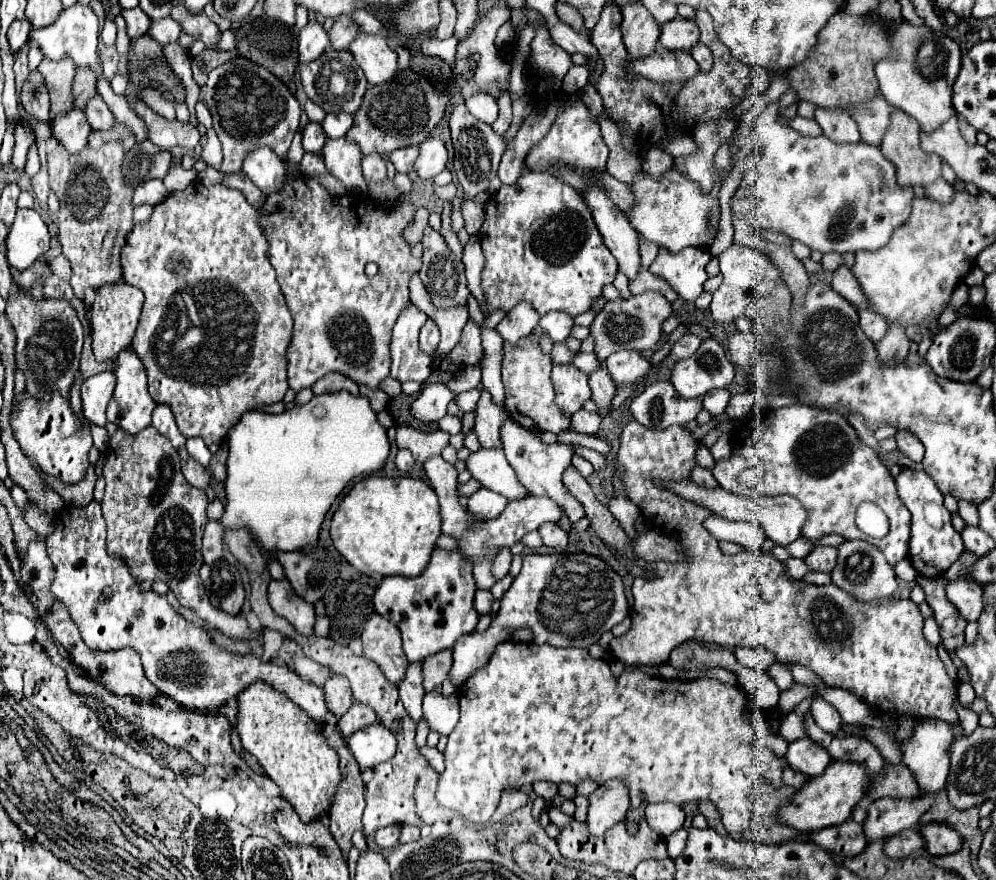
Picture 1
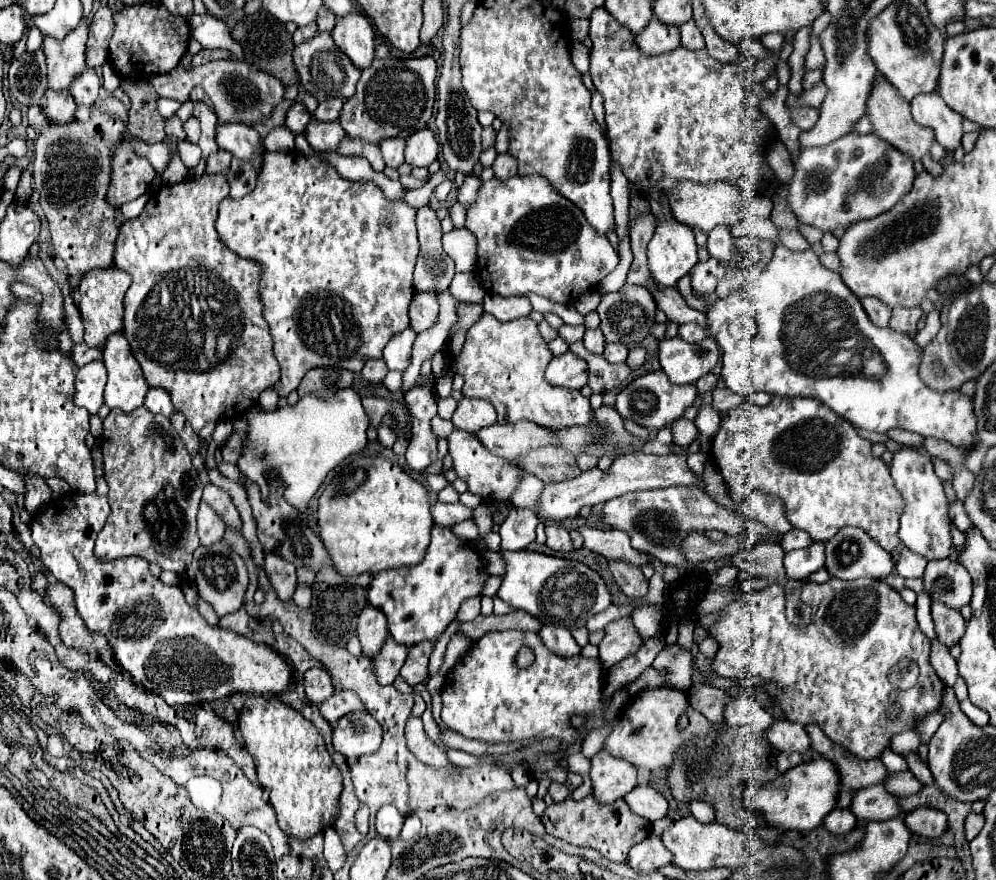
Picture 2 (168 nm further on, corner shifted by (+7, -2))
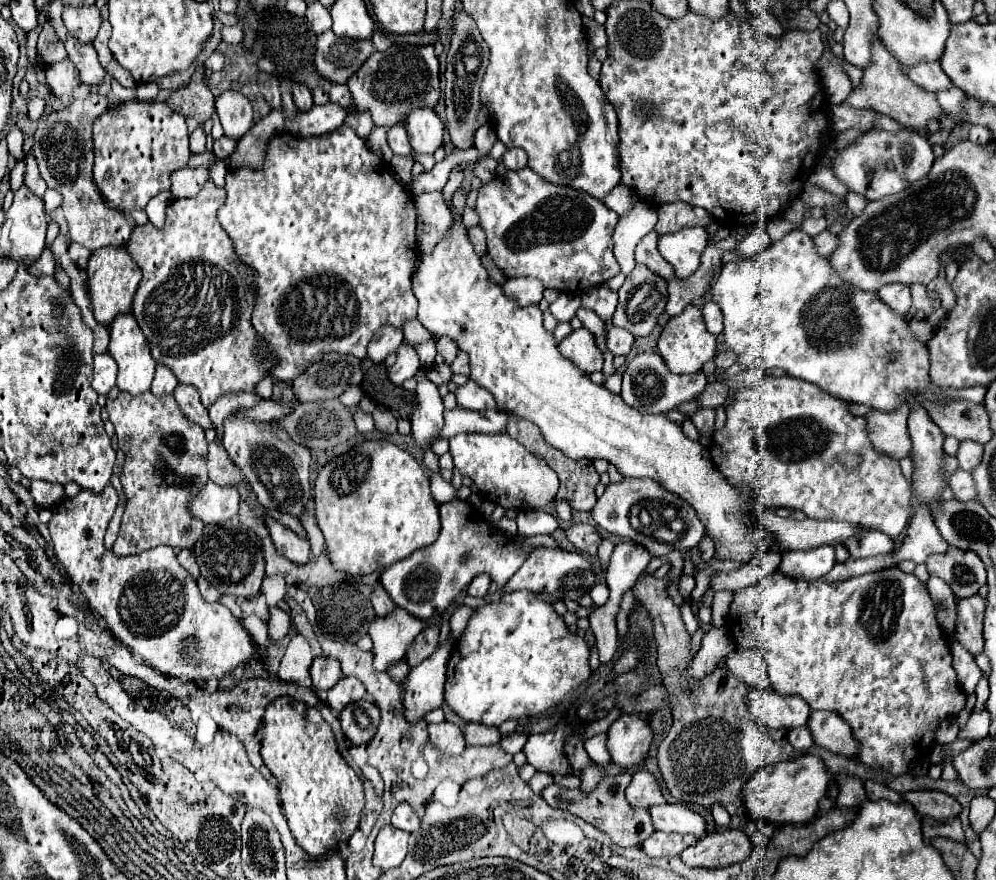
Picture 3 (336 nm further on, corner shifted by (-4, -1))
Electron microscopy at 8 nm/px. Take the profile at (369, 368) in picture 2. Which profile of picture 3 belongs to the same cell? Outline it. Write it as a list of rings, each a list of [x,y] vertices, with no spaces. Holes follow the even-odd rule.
[[[384,325],[376,331],[374,339],[368,345],[368,355],[372,357],[374,363],[380,363],[386,359],[388,353],[392,353],[394,349],[398,349],[398,345],[404,341],[402,329],[396,329],[392,325]]]

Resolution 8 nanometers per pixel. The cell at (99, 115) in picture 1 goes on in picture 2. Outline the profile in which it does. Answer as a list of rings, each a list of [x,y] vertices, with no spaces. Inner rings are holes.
[[[85,68],[85,72],[79,76],[79,80],[75,80],[75,84],[71,86],[71,96],[75,98],[75,102],[79,106],[93,108],[97,104],[97,100],[101,96],[101,80],[93,68]]]

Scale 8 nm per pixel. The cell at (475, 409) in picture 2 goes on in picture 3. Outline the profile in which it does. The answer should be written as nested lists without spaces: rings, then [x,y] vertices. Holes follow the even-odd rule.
[[[468,379],[468,383],[464,383],[456,389],[456,401],[458,401],[460,407],[472,409],[472,411],[484,411],[484,409],[496,407],[494,395],[490,395],[488,389],[480,387],[472,379]]]

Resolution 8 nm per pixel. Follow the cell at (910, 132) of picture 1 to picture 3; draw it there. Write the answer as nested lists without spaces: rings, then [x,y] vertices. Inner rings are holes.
[[[878,37],[872,39],[872,63],[866,67],[862,83],[856,89],[852,89],[850,95],[846,97],[844,105],[884,113],[906,127],[918,129],[920,133],[926,129],[928,119],[938,119],[942,115],[942,107],[938,105],[936,95],[922,91],[922,87],[912,83],[912,79],[908,79],[908,75],[902,71],[898,59],[894,59],[894,55],[886,51],[886,47]]]

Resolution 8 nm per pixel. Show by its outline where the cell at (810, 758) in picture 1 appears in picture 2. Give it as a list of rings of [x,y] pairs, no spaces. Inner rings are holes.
[[[789,720],[775,722],[765,732],[765,736],[767,736],[767,742],[779,752],[797,752],[803,756],[811,748],[811,740],[805,732],[805,726],[793,724]]]

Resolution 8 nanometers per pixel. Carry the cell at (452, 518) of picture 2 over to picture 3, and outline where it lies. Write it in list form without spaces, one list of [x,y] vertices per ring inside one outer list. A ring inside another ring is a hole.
[[[440,473],[430,475],[430,491],[432,491],[432,497],[436,499],[436,503],[446,503],[456,497],[456,489],[448,481],[444,481]]]

